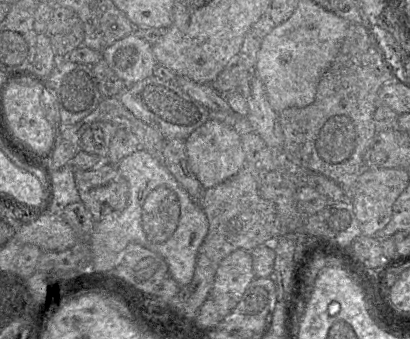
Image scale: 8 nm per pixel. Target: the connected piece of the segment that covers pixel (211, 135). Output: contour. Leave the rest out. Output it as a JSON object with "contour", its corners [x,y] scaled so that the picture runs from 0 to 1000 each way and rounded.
{"contour":[[[512,348],[461,398],[451,416],[451,442],[461,499],[498,558],[549,537],[600,487],[585,392],[561,372]]]}

